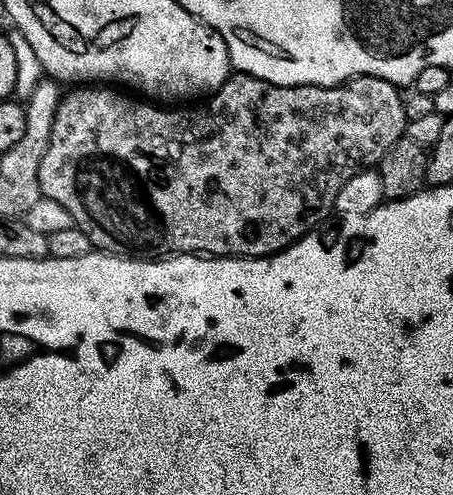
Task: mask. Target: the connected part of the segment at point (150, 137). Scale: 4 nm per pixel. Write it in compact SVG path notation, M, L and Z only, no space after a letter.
M237 72L229 77L229 79L212 94L208 101L206 101L209 102L206 106L201 106L198 110L185 110L189 108L166 108L164 105L154 104L149 100L138 100L128 93L125 93L126 95L116 94L116 92L113 91L116 89L113 88L73 88L70 90L73 91L71 91L66 98L64 95L57 103L55 120L51 124L51 136L47 144L47 152L43 152L43 160L51 162L51 166L59 166L59 174L39 174L39 178L59 178L59 190L55 192L55 196L50 196L49 198L55 200L55 204L63 204L63 208L67 208L67 212L71 212L73 225L79 227L80 230L88 236L94 248L98 251L111 254L136 256L142 260L157 260L162 256L176 256L179 254L195 254L215 258L264 258L270 254L277 253L278 250L286 250L292 242L298 242L305 234L317 228L317 225L319 225L328 214L332 215L334 213L333 205L339 196L339 188L343 188L343 184L347 184L347 180L351 180L351 176L355 176L360 170L368 170L376 167L378 163L380 163L382 156L406 133L405 125L407 125L403 94L397 91L400 89L398 89L394 83L388 82L387 80L368 76L350 78L349 81L342 82L339 86L280 86L279 84L271 84L267 80L259 80L250 74Z

